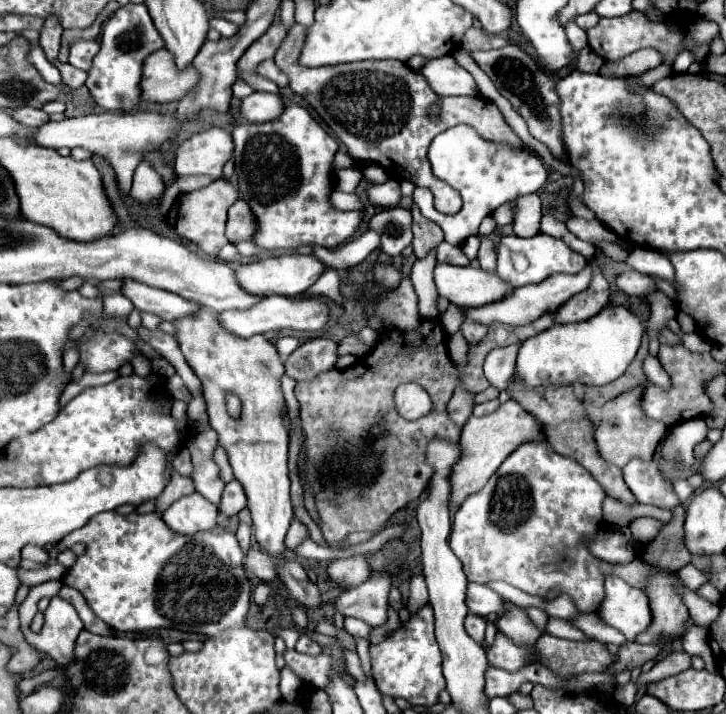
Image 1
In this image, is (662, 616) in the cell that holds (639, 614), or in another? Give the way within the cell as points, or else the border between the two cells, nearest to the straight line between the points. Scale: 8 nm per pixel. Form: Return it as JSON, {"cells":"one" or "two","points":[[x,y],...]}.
{"cells":"two","points":[[634,642],[639,633],[649,628],[652,619],[649,598],[644,590]]}

